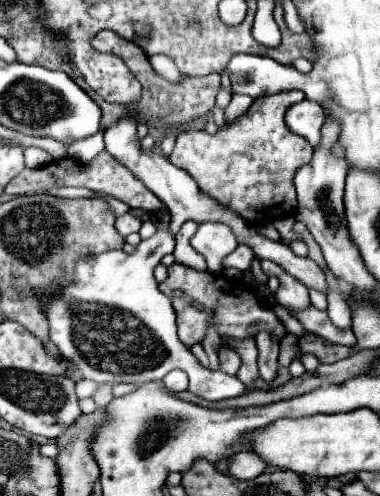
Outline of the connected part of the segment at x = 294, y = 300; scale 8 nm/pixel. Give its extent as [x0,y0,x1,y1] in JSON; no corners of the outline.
[262,259,310,309]

